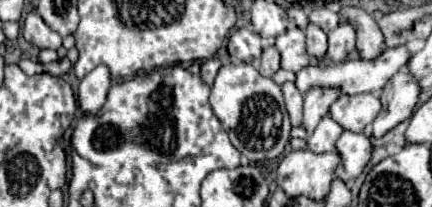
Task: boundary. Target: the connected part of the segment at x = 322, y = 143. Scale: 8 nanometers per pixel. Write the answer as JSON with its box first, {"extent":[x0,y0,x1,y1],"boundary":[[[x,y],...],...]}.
{"extent":[307,115,343,153],"boundary":[[[325,115],[321,119],[321,123],[317,125],[317,129],[309,135],[307,145],[313,153],[327,153],[327,151],[335,151],[335,141],[339,139],[339,135],[343,133],[343,129],[339,129],[339,125],[335,121],[331,121],[329,115]]]}

